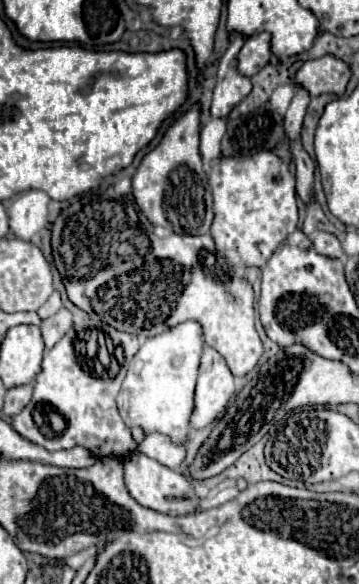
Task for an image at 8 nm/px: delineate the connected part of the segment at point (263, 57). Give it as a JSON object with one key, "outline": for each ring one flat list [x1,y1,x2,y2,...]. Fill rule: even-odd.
{"outline":[[259,32,257,36,249,36,245,46,239,52,239,70,245,76,257,74,271,58,271,34]]}

